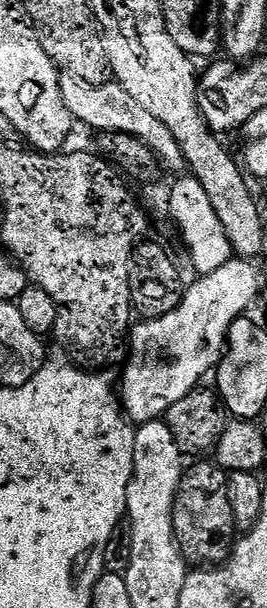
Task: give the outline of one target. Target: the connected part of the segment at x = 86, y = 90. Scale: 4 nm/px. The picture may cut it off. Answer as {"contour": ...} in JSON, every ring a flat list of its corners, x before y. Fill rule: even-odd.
{"contour":[[63,74,60,79,62,89,62,99,66,104,66,109,76,120,94,128,95,132,110,131,130,133,138,136,147,147,159,156,163,168,168,172,183,172,187,163,181,146,177,139,170,132,168,126,162,124,158,117,153,117,127,90,123,85,115,81,109,81,102,85,90,85,72,75]]}

